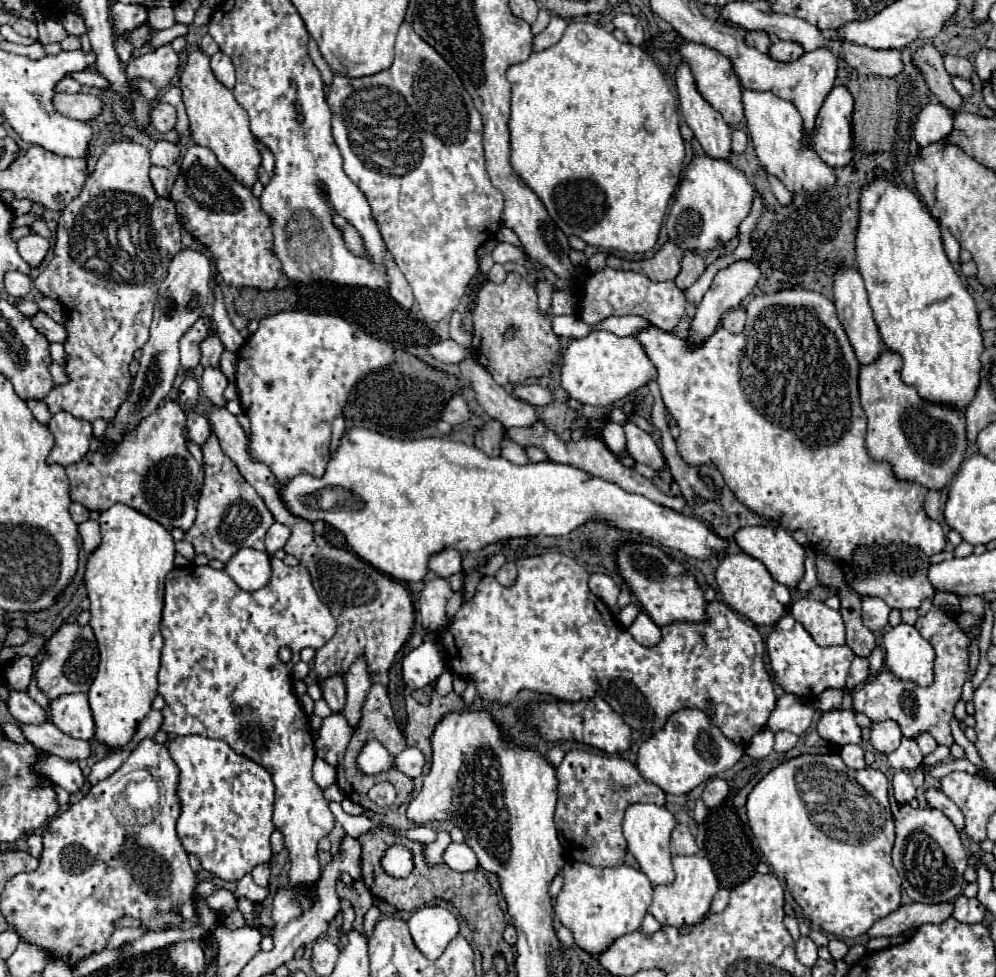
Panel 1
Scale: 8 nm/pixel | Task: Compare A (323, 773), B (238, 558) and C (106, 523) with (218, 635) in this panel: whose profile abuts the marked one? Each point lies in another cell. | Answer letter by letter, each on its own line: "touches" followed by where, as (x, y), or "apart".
A: touches (313, 777)
B: touches (248, 590)
C: touches (160, 630)

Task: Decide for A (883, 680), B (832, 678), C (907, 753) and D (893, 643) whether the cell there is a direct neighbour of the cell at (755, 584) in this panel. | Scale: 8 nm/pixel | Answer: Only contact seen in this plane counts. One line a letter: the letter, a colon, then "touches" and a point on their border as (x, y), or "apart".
A: apart
B: touches (780, 618)
C: apart
D: apart

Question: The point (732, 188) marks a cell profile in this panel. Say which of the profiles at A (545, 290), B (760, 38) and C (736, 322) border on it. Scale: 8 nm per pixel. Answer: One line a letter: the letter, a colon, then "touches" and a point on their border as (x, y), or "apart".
A: apart
B: apart
C: apart

